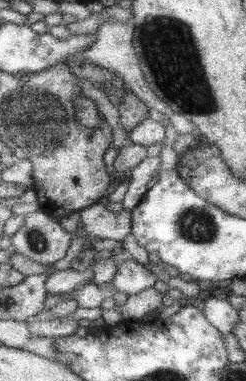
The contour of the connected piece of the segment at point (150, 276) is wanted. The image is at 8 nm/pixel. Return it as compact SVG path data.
M130 258L122 261L119 265L119 274L114 278L112 284L114 289L125 293L127 296L138 295L146 289L156 285L158 277L146 269L144 264Z

